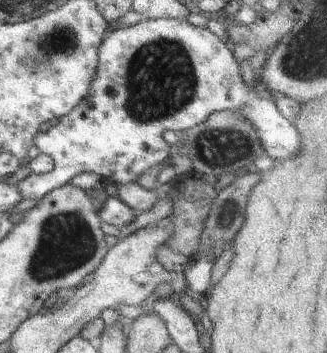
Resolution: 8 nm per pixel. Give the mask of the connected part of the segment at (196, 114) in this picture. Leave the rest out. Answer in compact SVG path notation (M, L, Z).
M159 18L156 20L143 19L141 22L130 27L109 29L99 46L98 66L94 78L92 79L92 84L87 90L87 95L84 95L82 101L67 113L67 115L60 117L56 125L52 125L47 131L39 130L35 134L35 147L38 147L43 154L52 157L54 161L53 169L46 174L31 174L27 176L16 185L16 188L21 194L22 199L35 199L35 201L38 201L55 188L67 184L73 176L83 172L96 173L108 184L113 183L117 185L137 182L138 177L143 175L149 167L159 165L169 157L172 144L171 135L173 131L188 130L197 124L203 123L213 112L222 111L232 111L235 114L242 114L242 117L245 117L247 121L251 121L251 125L255 127L255 131L257 131L257 135L259 135L259 139L261 139L261 145L263 145L265 153L267 153L271 159L275 159L275 161L277 161L277 159L287 159L287 157L293 157L295 153L299 153L301 141L299 141L297 129L277 111L277 107L275 107L273 100L269 100L269 93L265 92L260 86L252 88L245 84L245 81L241 78L240 65L237 64L233 52L210 30L194 26L186 19L176 20L173 18Z

